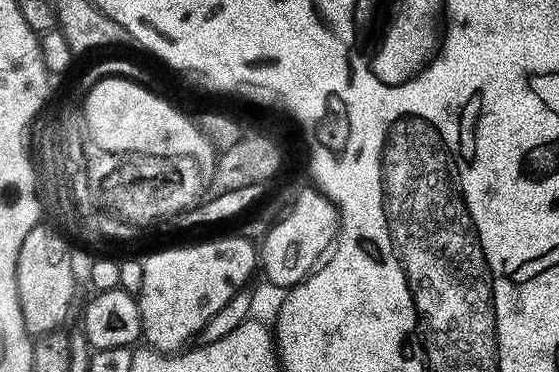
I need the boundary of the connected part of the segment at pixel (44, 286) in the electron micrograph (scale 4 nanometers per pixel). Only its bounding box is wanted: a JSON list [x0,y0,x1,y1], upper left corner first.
[17,221,75,337]

